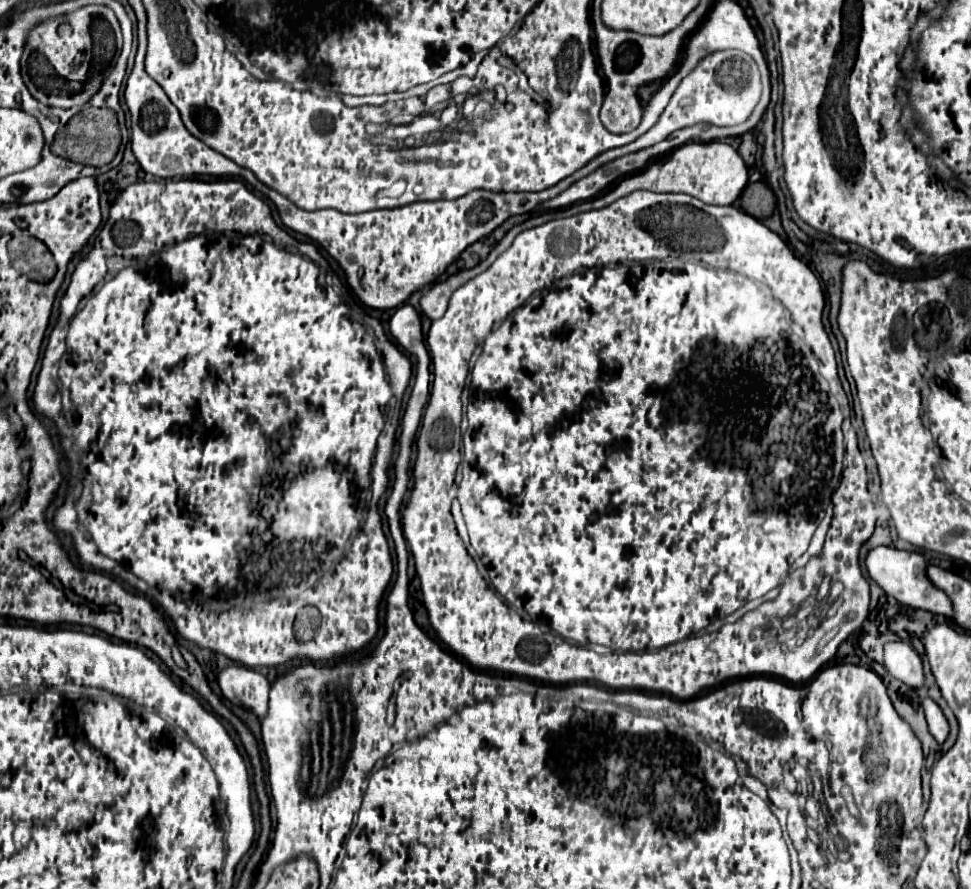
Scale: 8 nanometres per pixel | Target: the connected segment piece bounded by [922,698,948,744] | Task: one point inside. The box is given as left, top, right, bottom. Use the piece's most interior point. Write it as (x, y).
(937, 724)

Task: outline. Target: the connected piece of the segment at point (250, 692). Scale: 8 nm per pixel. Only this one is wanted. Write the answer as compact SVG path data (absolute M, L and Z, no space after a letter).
M228 666L218 674L218 686L234 706L248 708L256 716L266 714L270 682L262 674L244 666Z

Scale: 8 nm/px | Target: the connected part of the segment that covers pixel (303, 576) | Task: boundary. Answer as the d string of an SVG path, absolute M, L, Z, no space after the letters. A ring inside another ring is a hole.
M240 180L136 182L118 194L118 198L114 200L114 204L110 208L110 218L102 226L102 230L96 238L96 244L94 241L95 239L91 238L81 252L83 254L74 256L68 264L64 282L54 300L48 328L40 348L39 359L32 372L27 392L28 403L32 412L34 408L30 395L33 395L34 392L34 404L36 404L38 412L46 414L54 422L62 420L64 414L68 420L68 425L63 423L62 429L67 430L67 433L59 434L62 438L62 444L66 445L65 456L67 457L64 458L70 469L70 488L66 497L66 483L65 485L62 483L59 487L58 508L63 503L64 506L58 510L56 522L60 526L60 520L64 520L64 530L68 530L68 526L72 528L68 532L74 538L74 546L78 546L80 560L84 564L96 566L98 570L114 572L122 580L128 580L130 586L144 592L150 600L154 600L164 610L164 614L172 620L174 628L178 630L178 634L182 638L186 638L186 640L190 640L202 648L210 648L214 652L220 652L226 658L236 660L236 662L250 666L250 668L254 668L254 666L282 666L294 658L302 658L302 660L310 658L314 662L338 660L350 652L362 650L364 646L368 646L372 642L372 638L378 632L378 610L376 608L378 608L378 602L382 600L382 594L384 594L384 590L392 578L392 558L390 558L386 536L382 532L376 504L388 486L388 468L391 467L395 454L397 428L394 426L392 418L384 426L384 416L386 416L386 408L388 408L390 398L392 398L390 408L394 412L402 404L404 390L408 388L408 382L412 376L412 364L410 364L408 356L404 352L400 352L394 342L390 342L390 338L382 330L380 322L372 320L368 324L374 328L376 346L378 346L378 352L382 356L376 352L374 338L370 334L366 334L366 330L360 322L350 320L348 306L342 304L342 300L332 290L332 286L328 286L320 280L318 266L310 258L306 258L298 252L290 254L284 250L284 246L290 246L290 236L282 228L276 226L276 222L272 220L268 204L262 202L260 198L256 198L252 192L248 192ZM116 256L132 260L132 264L128 264L122 270L118 268L114 274L108 274L108 260L116 258ZM92 290L94 290L94 296L88 298L86 306L82 310L78 310L80 300L84 296L88 296ZM58 370L60 370L60 380L62 380L62 404L58 398ZM370 476L372 476L372 500L368 502L368 518L366 518L364 526L360 528L360 532L356 534L356 538L352 540L352 544L344 556L348 540L352 538L354 530L362 522L362 510L364 508L360 504L358 494L360 494L360 488L370 488Z

